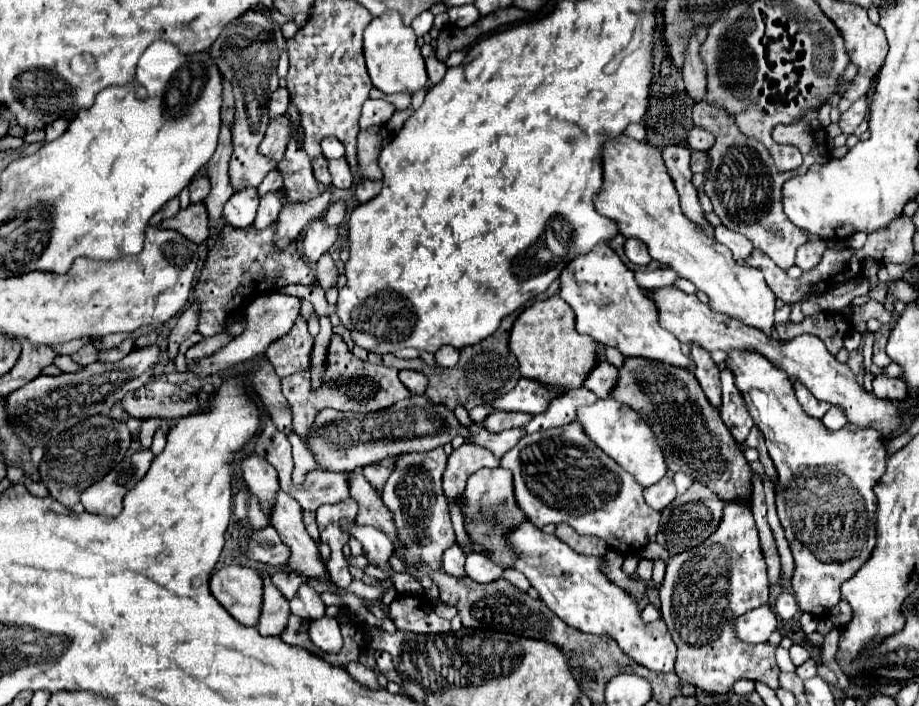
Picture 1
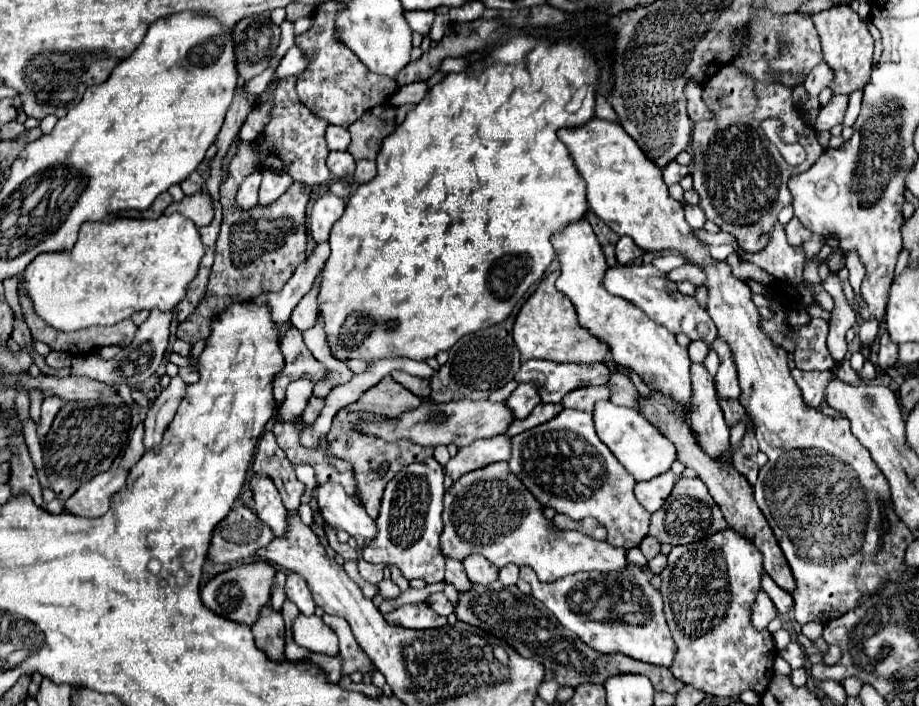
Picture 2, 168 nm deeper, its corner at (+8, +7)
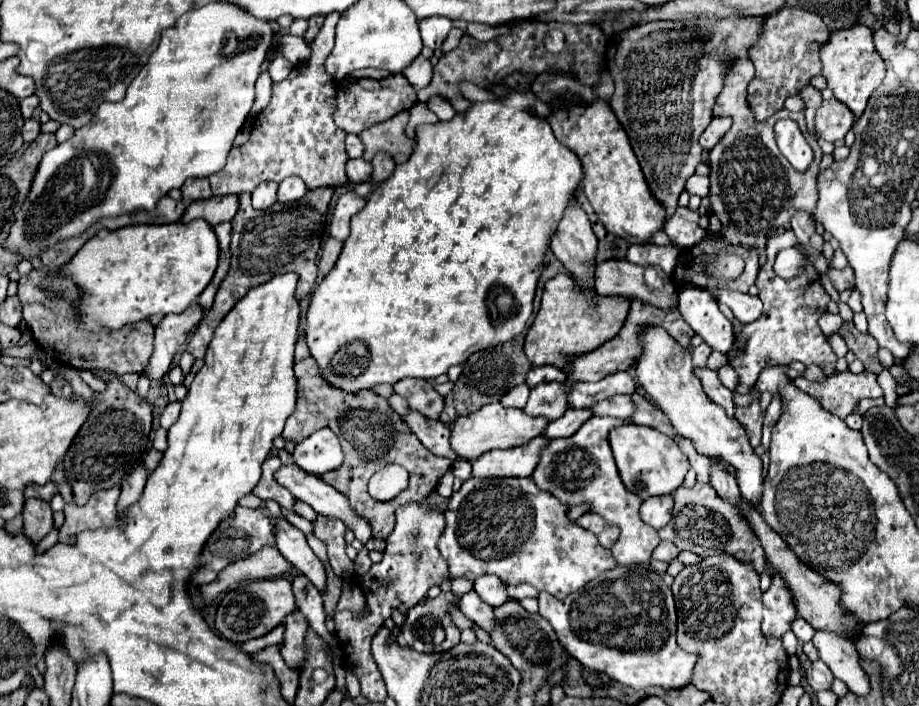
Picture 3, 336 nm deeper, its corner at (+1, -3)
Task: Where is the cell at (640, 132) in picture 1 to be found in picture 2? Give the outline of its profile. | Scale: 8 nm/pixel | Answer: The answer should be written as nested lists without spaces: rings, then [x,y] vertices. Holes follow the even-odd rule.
[[[597,94],[597,110],[595,110],[595,114],[597,114],[599,118],[603,118],[603,120],[609,120],[609,122],[615,122],[615,124],[619,124],[619,118],[617,118],[617,114],[613,112],[611,104],[607,102],[607,98],[605,98],[603,94]]]

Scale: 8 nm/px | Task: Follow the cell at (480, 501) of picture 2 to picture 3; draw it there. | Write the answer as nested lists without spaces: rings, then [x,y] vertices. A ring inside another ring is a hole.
[[[470,478],[470,480],[466,480],[466,482],[462,484],[462,488],[460,488],[458,492],[454,492],[452,498],[450,498],[450,502],[448,502],[448,510],[446,510],[446,514],[444,514],[444,518],[446,518],[446,528],[444,528],[444,532],[440,534],[440,538],[438,538],[438,550],[440,550],[442,558],[444,558],[446,564],[448,564],[450,578],[476,580],[478,576],[494,574],[494,576],[498,576],[506,586],[516,586],[516,584],[526,582],[526,584],[530,584],[530,586],[536,586],[538,590],[544,590],[544,592],[556,596],[558,600],[564,600],[568,594],[584,588],[590,580],[594,580],[596,576],[600,576],[600,574],[606,572],[608,568],[616,566],[616,560],[614,560],[612,552],[606,550],[606,548],[602,548],[600,544],[596,544],[596,536],[594,536],[592,532],[588,532],[588,530],[580,528],[576,522],[568,520],[568,510],[570,510],[568,504],[556,500],[556,496],[552,496],[550,492],[540,490],[540,488],[534,484],[532,478]]]

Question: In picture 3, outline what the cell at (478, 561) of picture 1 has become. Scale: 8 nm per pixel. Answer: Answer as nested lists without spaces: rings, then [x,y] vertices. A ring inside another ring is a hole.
[[[480,576],[480,580],[474,580],[474,592],[494,608],[508,600],[506,586],[496,576]]]

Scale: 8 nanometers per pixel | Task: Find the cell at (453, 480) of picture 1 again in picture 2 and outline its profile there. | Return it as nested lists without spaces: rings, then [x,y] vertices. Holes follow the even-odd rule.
[[[505,436],[481,438],[469,446],[459,448],[459,452],[447,462],[445,474],[455,482],[463,474],[499,460],[509,460],[509,438]]]

